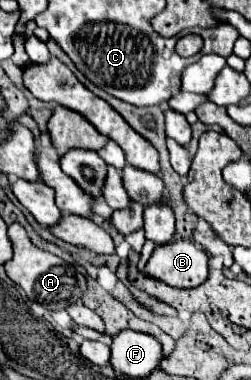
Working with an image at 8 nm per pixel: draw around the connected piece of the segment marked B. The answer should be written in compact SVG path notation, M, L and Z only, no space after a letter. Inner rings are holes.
M175 238L155 248L145 272L177 288L193 288L207 278L207 252L191 240Z

